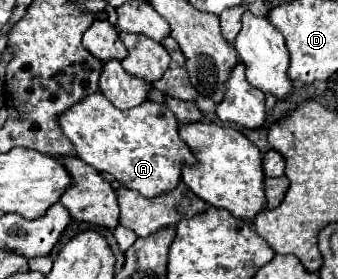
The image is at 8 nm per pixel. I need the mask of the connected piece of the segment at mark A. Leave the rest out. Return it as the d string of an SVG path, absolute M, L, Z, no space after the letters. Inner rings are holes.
M94 93L62 113L60 125L84 163L114 175L122 187L138 191L148 199L170 193L180 183L182 169L198 163L178 135L178 119L162 103L144 101L134 109L120 111L102 93Z

